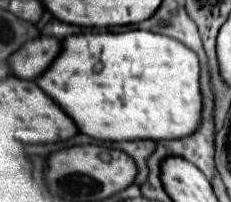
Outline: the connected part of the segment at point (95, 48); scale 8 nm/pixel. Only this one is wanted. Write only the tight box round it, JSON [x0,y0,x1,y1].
[35,30,201,142]

